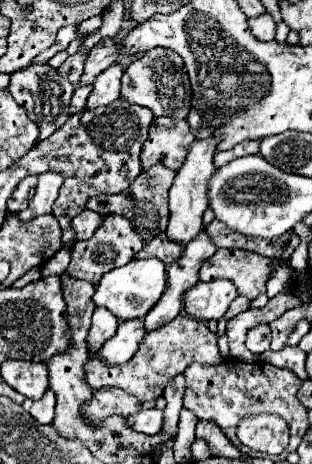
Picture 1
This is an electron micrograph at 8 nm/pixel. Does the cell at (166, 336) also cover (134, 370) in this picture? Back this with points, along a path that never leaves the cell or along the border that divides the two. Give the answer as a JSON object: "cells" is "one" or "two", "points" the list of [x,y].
{"cells":"one","points":[[143,362]]}

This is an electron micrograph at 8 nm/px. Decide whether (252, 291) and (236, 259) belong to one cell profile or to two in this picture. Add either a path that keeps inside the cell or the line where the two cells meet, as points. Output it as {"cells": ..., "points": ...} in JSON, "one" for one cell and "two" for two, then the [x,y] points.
{"cells":"one","points":[[245,273]]}

